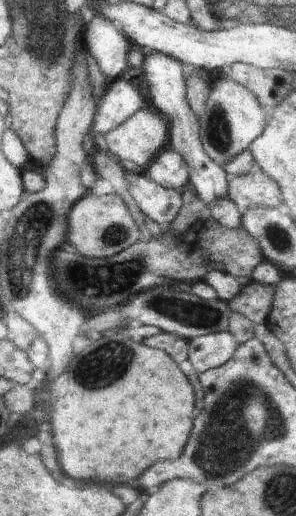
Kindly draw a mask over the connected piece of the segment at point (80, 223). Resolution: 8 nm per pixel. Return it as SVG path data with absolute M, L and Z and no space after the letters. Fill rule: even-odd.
M84 196L82 200L76 202L76 206L68 214L70 222L70 232L68 232L68 242L82 252L84 256L90 258L110 258L124 248L132 246L140 238L140 232L136 230L136 222L132 220L132 215L120 196Z

